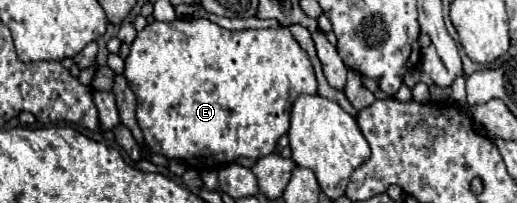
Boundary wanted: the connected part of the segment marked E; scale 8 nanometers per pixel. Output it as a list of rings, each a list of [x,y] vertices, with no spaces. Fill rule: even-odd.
[[[174,19],[170,23],[160,23],[154,21],[152,25],[146,25],[144,31],[138,33],[136,41],[130,47],[130,55],[126,59],[126,69],[124,77],[130,83],[130,89],[136,89],[136,119],[144,131],[144,141],[150,147],[150,151],[160,153],[170,159],[182,159],[188,167],[192,169],[216,169],[216,165],[226,165],[232,163],[236,157],[248,157],[248,159],[260,159],[264,155],[270,155],[276,149],[278,139],[288,131],[290,127],[290,111],[292,103],[296,101],[298,95],[302,93],[316,93],[318,91],[318,81],[312,69],[312,63],[306,55],[306,51],[298,45],[290,29],[284,27],[270,27],[270,29],[244,29],[244,31],[228,31],[218,25],[214,25],[208,19]]]

